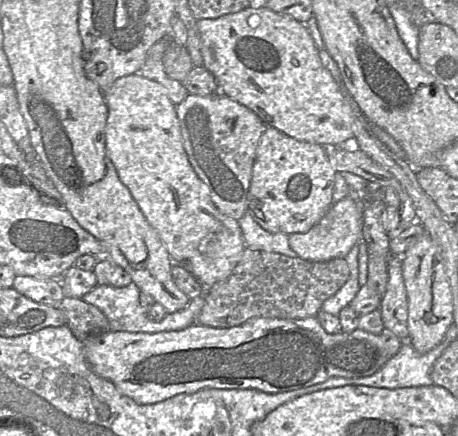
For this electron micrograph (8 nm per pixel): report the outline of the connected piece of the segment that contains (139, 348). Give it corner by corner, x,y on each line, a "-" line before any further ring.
316,317
301,319
273,319
253,318
241,325
231,328
213,328
200,324
193,324
178,331
158,333
130,333
107,331
82,341
84,353
92,370
100,377
111,381
120,393
131,398
138,404
153,404
179,394
192,394
204,389
256,389
266,393
281,393
322,383
332,377
360,378
367,377
378,371
389,359
389,352
380,334
373,334
356,329
352,332
327,333
319,324

